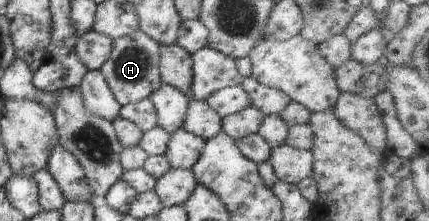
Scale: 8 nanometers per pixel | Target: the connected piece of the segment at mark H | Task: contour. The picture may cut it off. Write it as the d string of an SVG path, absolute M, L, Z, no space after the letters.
M139 29L125 37L113 39L112 54L101 66L100 72L120 106L146 100L160 86L160 48L154 39Z

